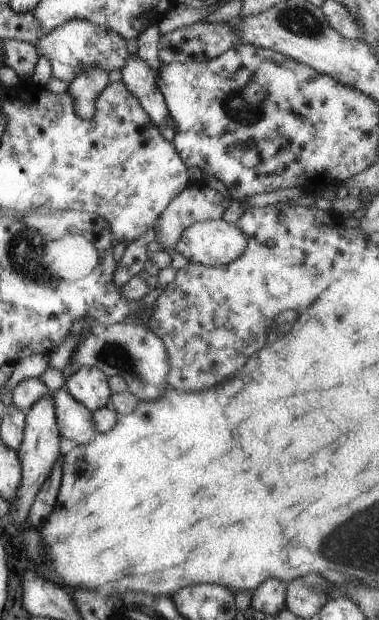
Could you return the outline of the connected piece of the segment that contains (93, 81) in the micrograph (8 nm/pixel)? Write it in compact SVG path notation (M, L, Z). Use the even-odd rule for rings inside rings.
M90 66L78 73L65 91L73 99L74 113L88 119L93 114L94 100L107 85L107 71L101 67Z

